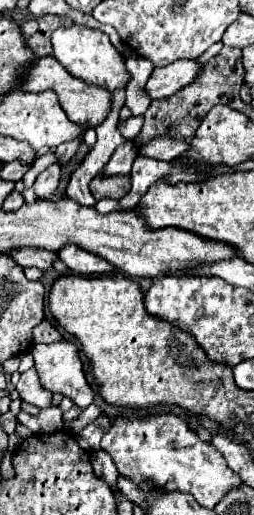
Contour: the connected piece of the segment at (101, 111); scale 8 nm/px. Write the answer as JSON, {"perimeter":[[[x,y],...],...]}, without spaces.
{"perimeter":[[[53,56],[39,58],[29,68],[29,72],[25,74],[25,78],[21,82],[21,90],[29,90],[29,92],[55,90],[55,94],[59,96],[59,104],[63,106],[67,116],[71,116],[71,122],[75,122],[77,126],[83,126],[83,130],[97,128],[99,124],[103,124],[113,106],[113,94],[107,94],[107,90],[103,90],[103,86],[87,86],[87,82],[79,82],[79,78],[67,74],[67,70]]]}

